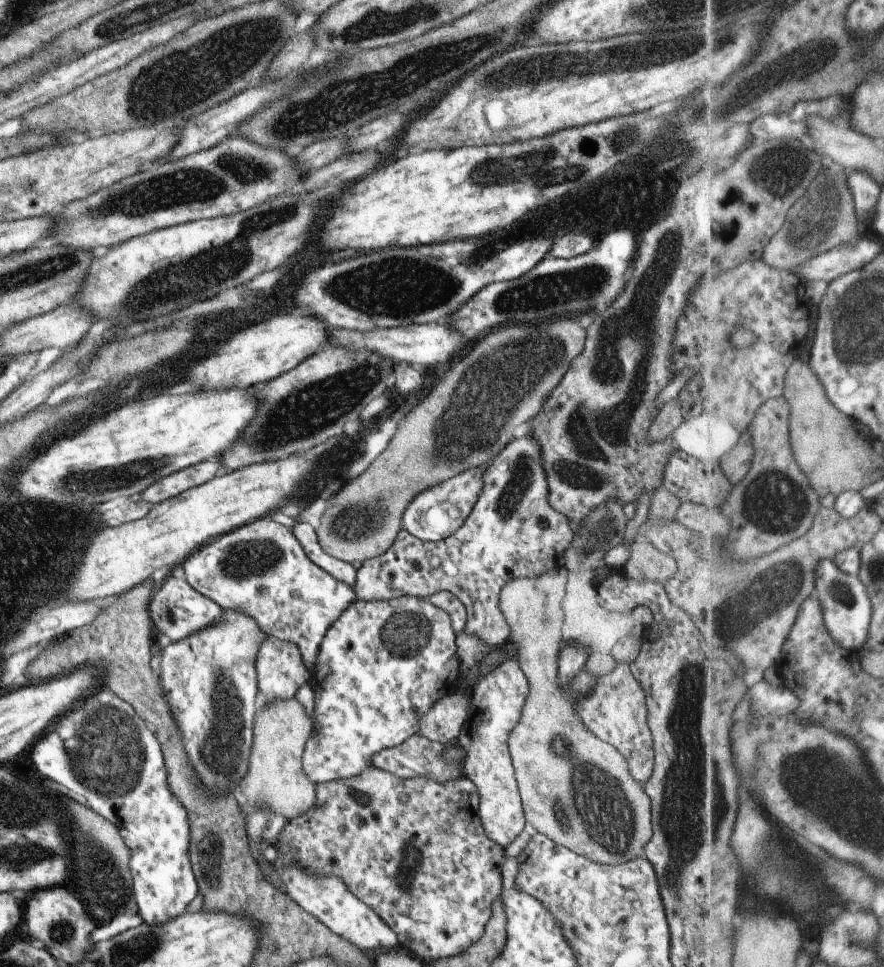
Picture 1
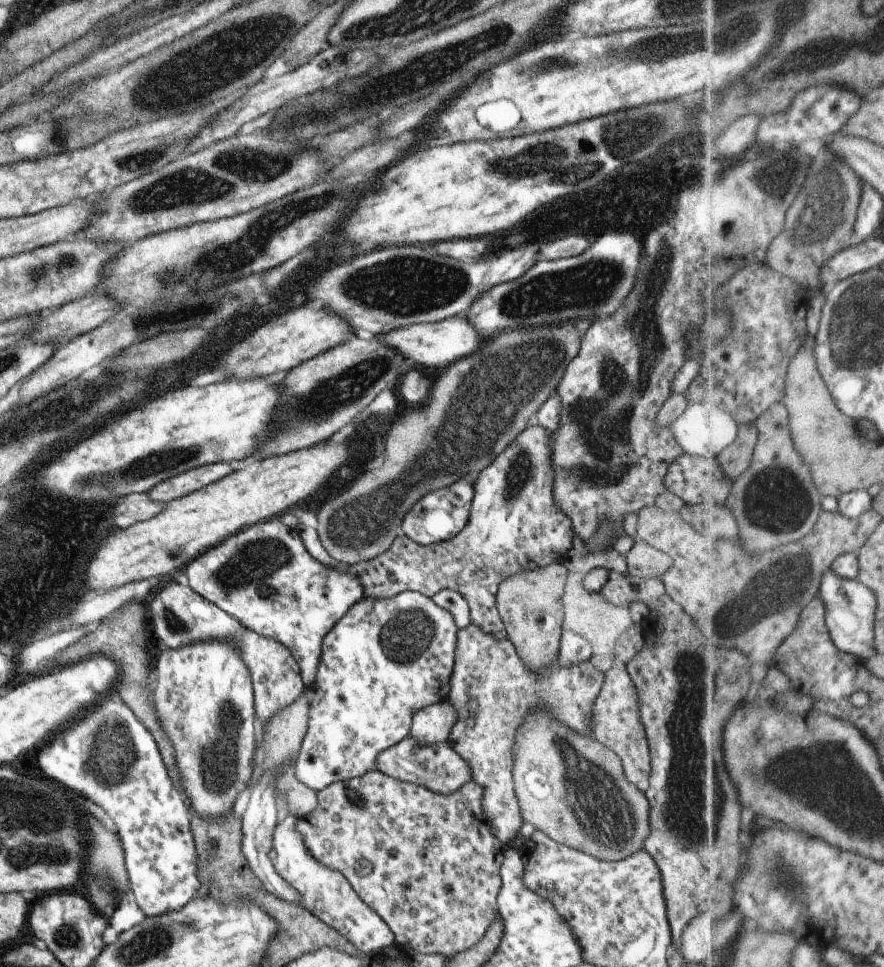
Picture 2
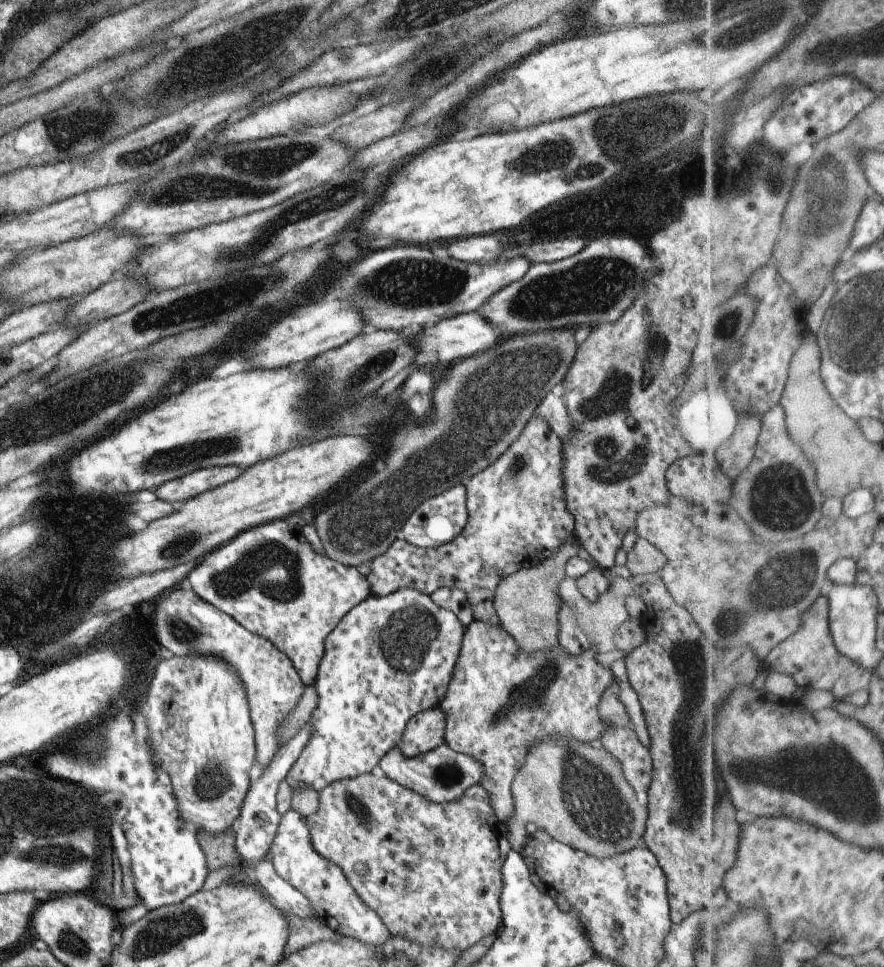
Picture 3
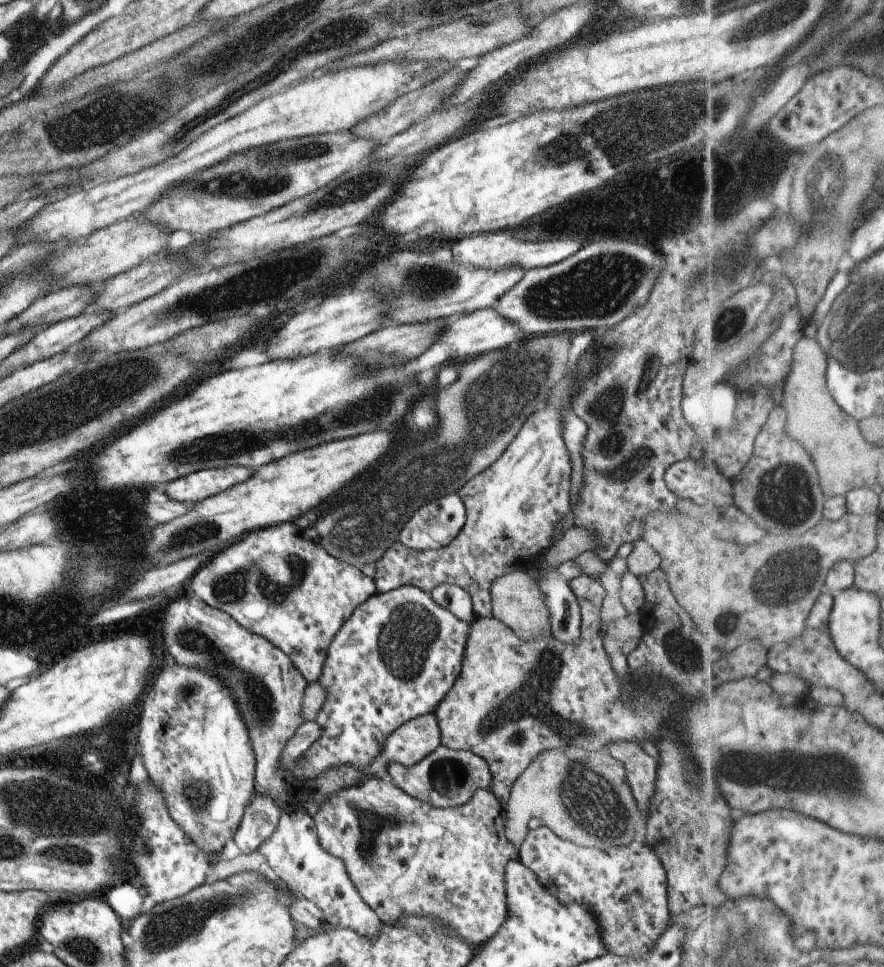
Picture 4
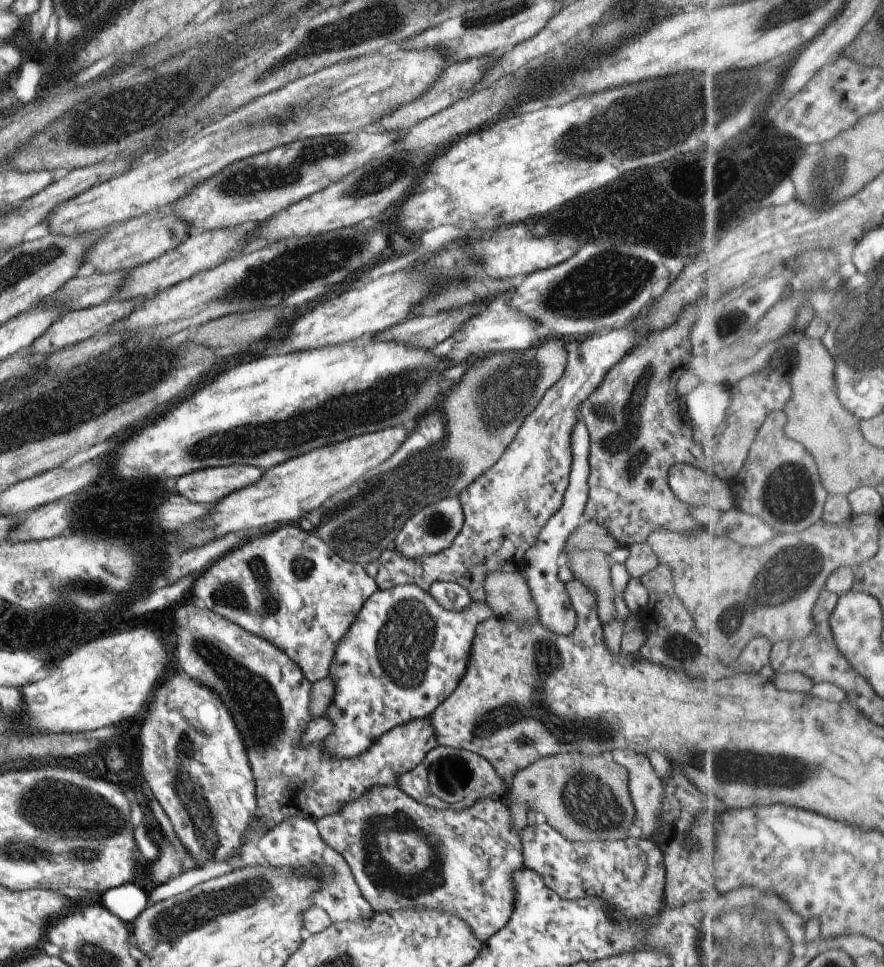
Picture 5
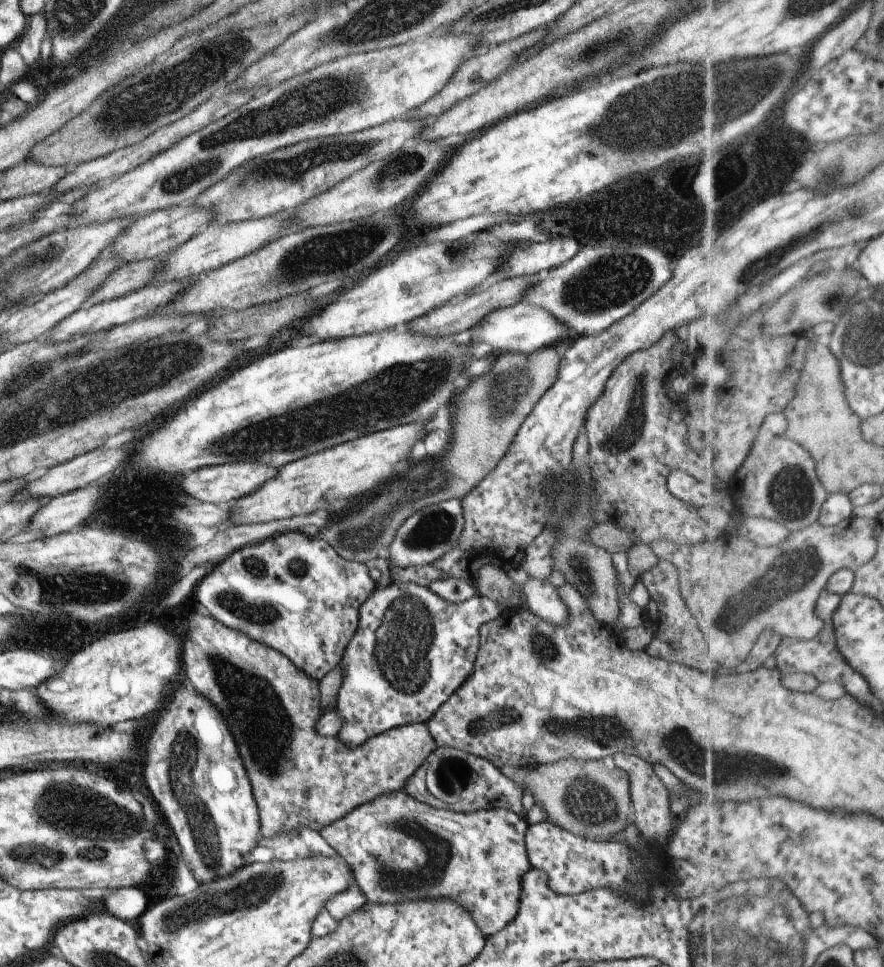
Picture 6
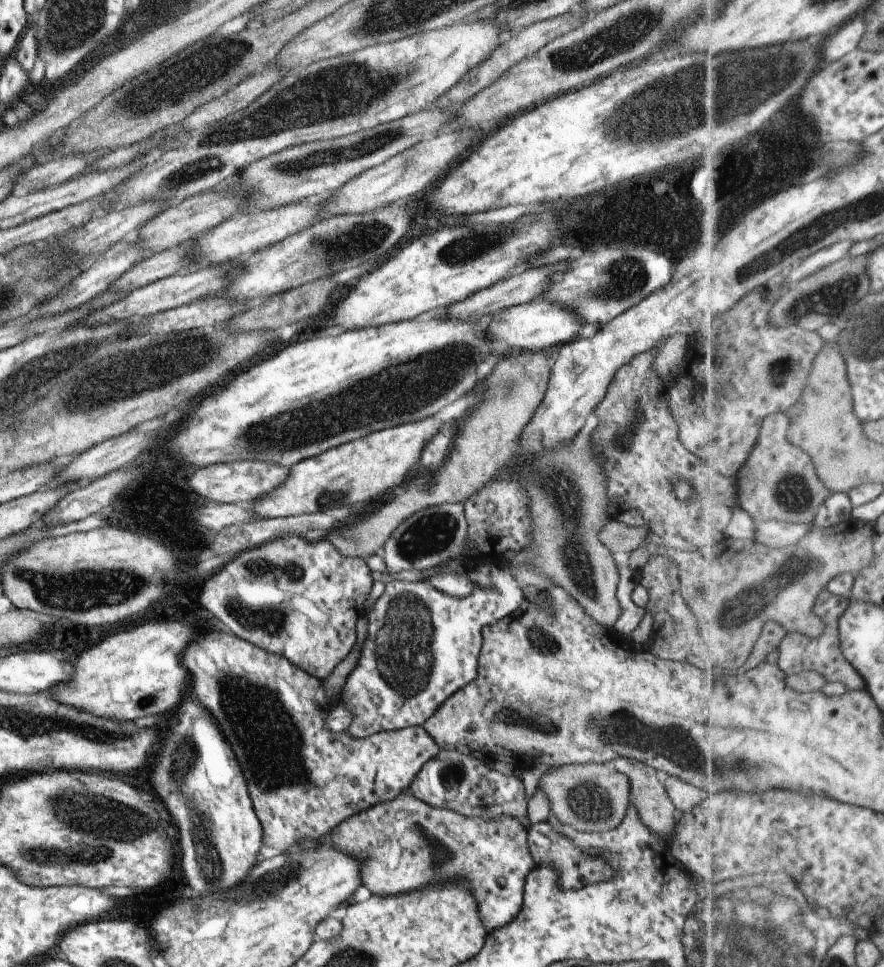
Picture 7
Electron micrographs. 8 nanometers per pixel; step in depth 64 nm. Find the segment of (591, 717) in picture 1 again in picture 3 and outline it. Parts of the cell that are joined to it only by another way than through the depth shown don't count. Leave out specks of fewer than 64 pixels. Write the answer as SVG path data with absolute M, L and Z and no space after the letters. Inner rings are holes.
M611 674L611 678L613 678L611 686L603 692L601 700L599 700L599 704L597 704L597 714L599 714L601 722L609 726L609 728L599 736L598 744L621 763L622 773L627 784L633 788L633 792L635 792L637 798L639 798L640 801L644 801L652 776L651 755L647 748L645 748L637 739L635 732L632 729L633 726L629 722L628 714L626 713L623 704L618 700L619 682L613 674Z

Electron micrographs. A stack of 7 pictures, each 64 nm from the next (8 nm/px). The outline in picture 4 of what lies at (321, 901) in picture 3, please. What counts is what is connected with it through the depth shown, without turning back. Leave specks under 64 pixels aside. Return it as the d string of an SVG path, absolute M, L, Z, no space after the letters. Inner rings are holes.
M301 810L282 811L273 834L259 846L258 852L267 858L269 868L291 891L311 901L322 914L328 928L347 928L359 936L377 938L381 921L376 912L363 902L339 857L327 854L319 842L313 826L313 819Z

